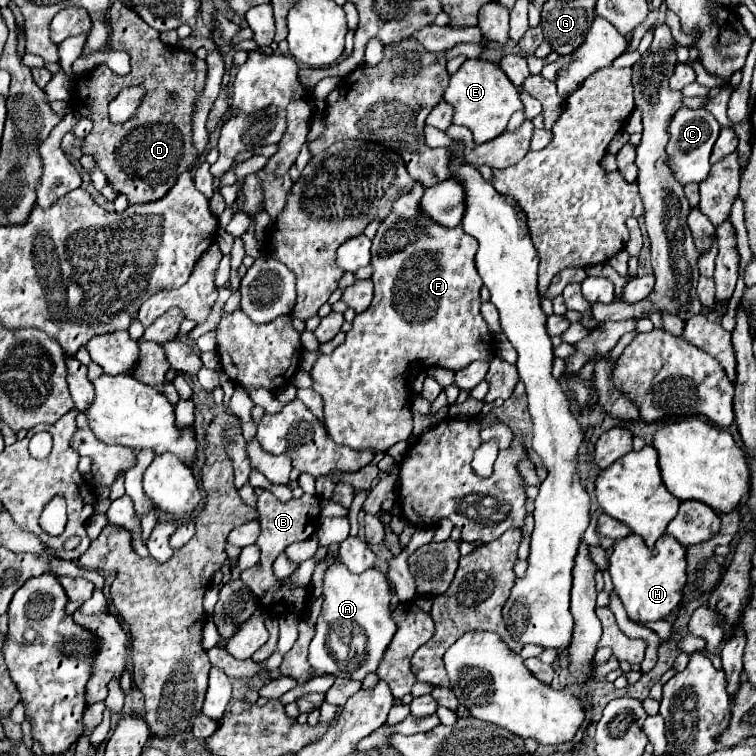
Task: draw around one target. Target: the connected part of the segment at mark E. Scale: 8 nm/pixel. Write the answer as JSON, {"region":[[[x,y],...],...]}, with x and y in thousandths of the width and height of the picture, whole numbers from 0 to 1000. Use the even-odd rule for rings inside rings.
{"region":[[[616,79],[603,98],[595,101],[595,111],[587,122],[587,132],[601,143],[601,164],[611,164],[624,172],[627,188],[638,190],[669,172],[675,153],[685,146],[693,146],[688,132],[688,119],[675,108],[664,90],[646,79]]]}

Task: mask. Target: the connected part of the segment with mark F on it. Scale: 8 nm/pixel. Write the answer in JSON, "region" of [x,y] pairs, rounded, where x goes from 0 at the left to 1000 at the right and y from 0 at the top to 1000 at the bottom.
{"region":[[[553,241],[545,254],[529,259],[516,286],[503,296],[492,317],[492,373],[495,397],[489,407],[471,415],[466,437],[458,442],[455,455],[450,455],[439,471],[423,471],[418,484],[410,489],[415,508],[413,513],[429,529],[429,561],[437,579],[444,587],[463,590],[468,595],[492,593],[495,598],[508,598],[524,585],[540,582],[545,574],[544,526],[540,503],[545,489],[566,489],[566,484],[585,484],[593,489],[608,489],[627,476],[648,479],[656,471],[653,442],[648,439],[643,423],[635,418],[635,378],[638,370],[627,352],[630,317],[608,299],[587,302],[571,294],[553,278],[558,262],[558,243]]]}

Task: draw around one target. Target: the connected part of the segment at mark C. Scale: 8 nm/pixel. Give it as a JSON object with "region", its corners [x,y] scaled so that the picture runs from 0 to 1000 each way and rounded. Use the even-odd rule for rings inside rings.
{"region":[[[899,143],[894,148],[894,153],[889,156],[886,161],[886,188],[884,188],[884,217],[894,233],[897,241],[902,243],[910,243],[910,241],[929,241],[934,233],[937,233],[937,225],[939,225],[939,201],[942,201],[942,193],[950,183],[950,175],[952,175],[952,164],[950,159],[934,148],[934,146],[913,146],[913,143]]]}

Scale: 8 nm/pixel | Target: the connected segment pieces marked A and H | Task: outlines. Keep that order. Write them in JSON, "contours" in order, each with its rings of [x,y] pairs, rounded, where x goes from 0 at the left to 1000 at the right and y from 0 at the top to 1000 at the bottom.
{"contours":[[[[442,743],[429,759],[429,799],[418,823],[418,839],[410,849],[407,876],[415,886],[481,899],[487,889],[497,889],[500,876],[508,868],[524,825],[516,812],[516,772],[500,754],[484,754],[481,759],[466,759],[455,746]]],[[[833,706],[812,717],[812,730],[807,735],[807,762],[833,820],[844,825],[878,820],[897,804],[905,788],[910,770],[907,728],[899,722],[899,717],[894,717],[894,712],[884,706],[878,706],[865,725],[857,725],[844,706]]]]}

